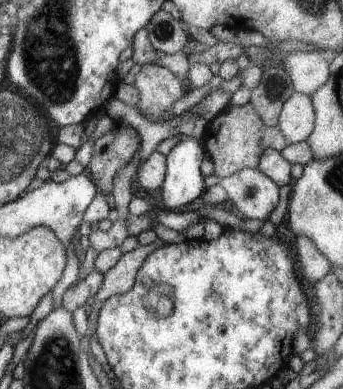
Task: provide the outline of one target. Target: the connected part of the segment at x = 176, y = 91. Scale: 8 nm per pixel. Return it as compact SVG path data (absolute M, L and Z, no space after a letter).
M143 64L134 77L131 86L137 90L139 98L134 106L142 117L152 122L175 118L171 104L193 89L187 78L180 82L163 65Z

